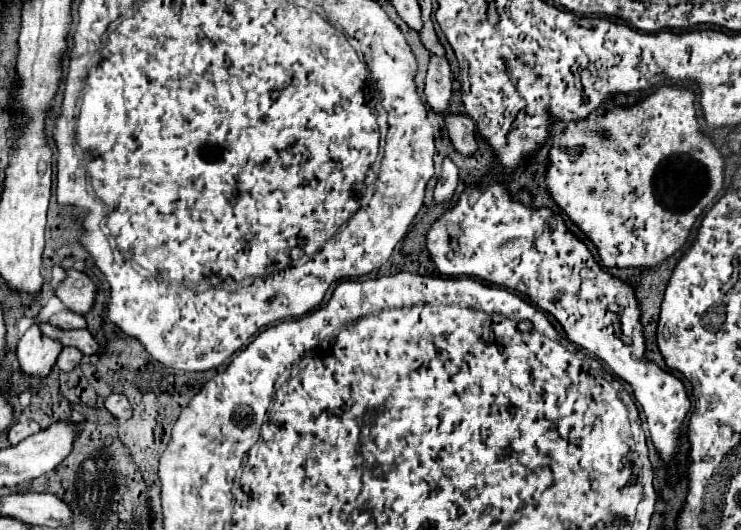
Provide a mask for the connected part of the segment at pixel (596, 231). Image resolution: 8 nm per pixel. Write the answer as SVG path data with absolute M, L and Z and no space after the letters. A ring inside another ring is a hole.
M663 86L603 116L557 128L551 136L545 184L553 202L597 246L605 268L657 268L685 246L695 220L723 190L723 172L723 154L699 128L695 92L689 86Z

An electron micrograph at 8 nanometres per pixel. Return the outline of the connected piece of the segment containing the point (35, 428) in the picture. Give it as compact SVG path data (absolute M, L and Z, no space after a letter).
M33 420L11 424L11 428L9 428L9 442L11 442L11 444L17 444L17 442L21 442L21 440L29 438L31 434L37 434L39 430L41 430L41 428L39 428L39 424L37 424L37 422L33 422Z

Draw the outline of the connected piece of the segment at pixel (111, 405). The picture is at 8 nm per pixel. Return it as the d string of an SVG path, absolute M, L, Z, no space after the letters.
M111 394L107 400L105 400L105 408L115 416L115 418L131 418L133 414L133 408L129 404L129 400L125 398L125 394Z

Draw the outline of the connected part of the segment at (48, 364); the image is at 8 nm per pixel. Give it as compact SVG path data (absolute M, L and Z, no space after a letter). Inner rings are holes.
M35 322L19 340L17 360L21 370L25 370L27 374L47 376L57 356L61 354L61 350L63 350L63 344L41 334L39 324Z

